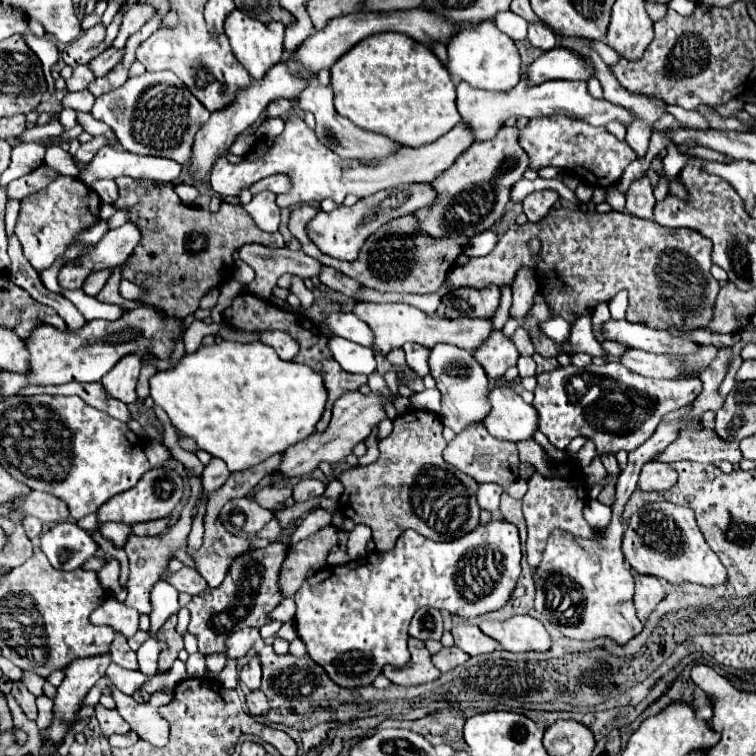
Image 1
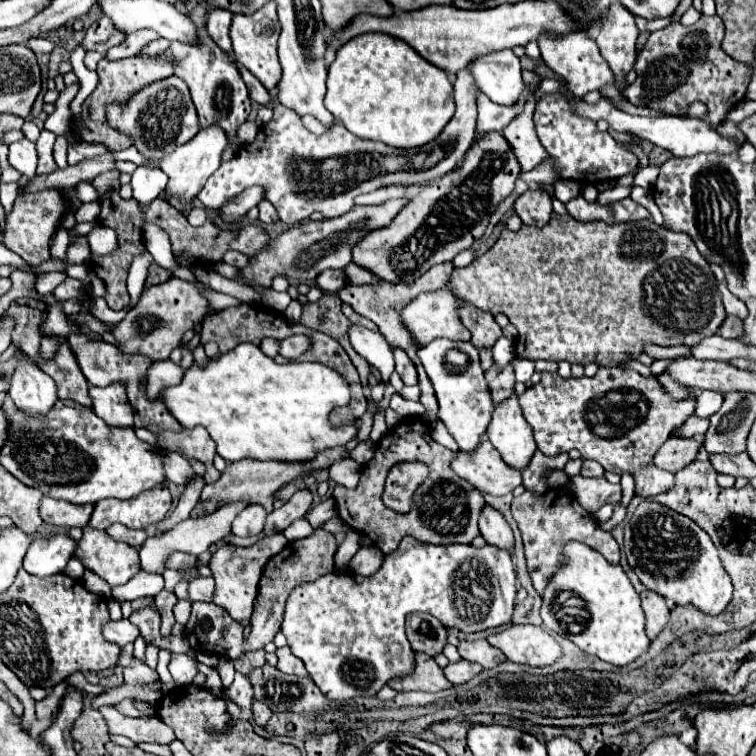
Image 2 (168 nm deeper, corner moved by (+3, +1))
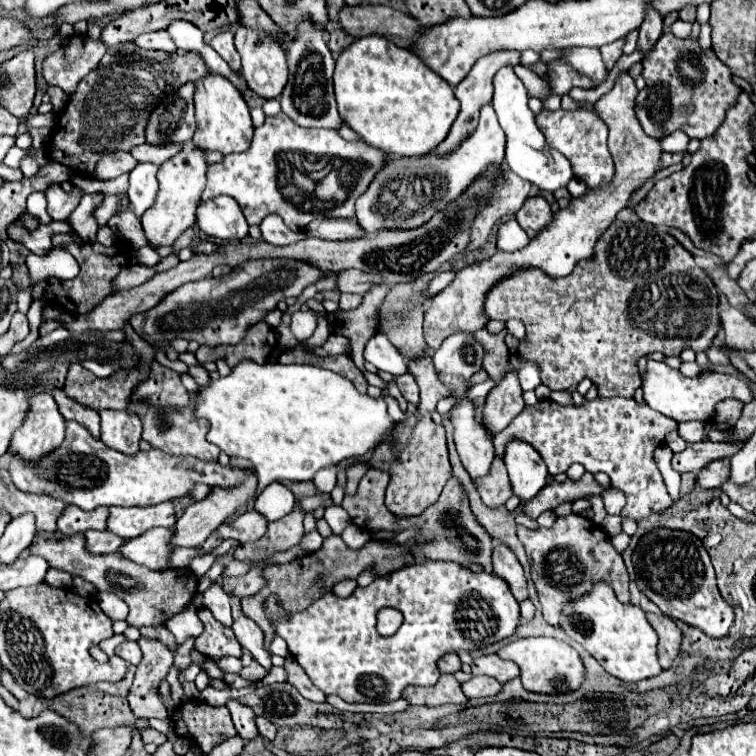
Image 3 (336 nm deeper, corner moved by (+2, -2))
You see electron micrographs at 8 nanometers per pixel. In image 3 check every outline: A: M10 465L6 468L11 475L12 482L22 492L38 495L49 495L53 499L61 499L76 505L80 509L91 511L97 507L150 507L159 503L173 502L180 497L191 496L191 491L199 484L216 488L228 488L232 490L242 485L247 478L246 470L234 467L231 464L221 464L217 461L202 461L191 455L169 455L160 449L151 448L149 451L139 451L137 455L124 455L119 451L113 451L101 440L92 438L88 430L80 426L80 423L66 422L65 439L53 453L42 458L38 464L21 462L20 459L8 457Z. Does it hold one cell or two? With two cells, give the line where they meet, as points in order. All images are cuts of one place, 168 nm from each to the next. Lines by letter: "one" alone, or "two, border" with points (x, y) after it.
A: one

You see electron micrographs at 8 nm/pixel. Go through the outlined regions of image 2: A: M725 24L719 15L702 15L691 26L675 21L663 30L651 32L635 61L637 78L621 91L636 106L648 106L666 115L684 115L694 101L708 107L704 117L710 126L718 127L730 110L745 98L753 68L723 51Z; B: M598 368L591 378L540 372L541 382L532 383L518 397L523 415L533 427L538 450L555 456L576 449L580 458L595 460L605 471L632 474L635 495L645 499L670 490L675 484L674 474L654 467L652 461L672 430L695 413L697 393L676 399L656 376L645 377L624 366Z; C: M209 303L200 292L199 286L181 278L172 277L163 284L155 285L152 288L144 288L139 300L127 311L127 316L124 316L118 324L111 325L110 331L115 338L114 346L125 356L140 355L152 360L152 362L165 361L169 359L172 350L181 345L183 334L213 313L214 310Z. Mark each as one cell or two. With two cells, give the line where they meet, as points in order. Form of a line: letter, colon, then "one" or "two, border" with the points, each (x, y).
A: one
B: one
C: one

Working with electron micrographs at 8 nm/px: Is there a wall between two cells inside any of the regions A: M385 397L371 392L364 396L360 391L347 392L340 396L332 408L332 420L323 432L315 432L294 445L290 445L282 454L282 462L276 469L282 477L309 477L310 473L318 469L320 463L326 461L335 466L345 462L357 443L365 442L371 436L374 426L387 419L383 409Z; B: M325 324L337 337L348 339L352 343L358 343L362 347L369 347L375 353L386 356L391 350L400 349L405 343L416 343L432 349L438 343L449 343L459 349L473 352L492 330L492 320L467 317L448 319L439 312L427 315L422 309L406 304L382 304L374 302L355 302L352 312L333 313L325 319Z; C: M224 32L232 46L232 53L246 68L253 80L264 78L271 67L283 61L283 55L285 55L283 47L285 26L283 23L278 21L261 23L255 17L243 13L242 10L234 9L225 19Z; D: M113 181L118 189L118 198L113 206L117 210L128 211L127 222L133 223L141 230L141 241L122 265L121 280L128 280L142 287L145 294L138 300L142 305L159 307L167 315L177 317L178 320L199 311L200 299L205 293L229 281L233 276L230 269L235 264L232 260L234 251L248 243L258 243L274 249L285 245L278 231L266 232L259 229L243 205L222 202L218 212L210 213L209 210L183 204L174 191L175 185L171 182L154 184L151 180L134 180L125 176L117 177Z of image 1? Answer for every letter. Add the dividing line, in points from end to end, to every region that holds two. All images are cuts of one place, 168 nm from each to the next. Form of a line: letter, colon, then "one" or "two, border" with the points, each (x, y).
A: one
B: two, border (352, 312), (368, 326), (373, 334), (373, 348)
C: one
D: one

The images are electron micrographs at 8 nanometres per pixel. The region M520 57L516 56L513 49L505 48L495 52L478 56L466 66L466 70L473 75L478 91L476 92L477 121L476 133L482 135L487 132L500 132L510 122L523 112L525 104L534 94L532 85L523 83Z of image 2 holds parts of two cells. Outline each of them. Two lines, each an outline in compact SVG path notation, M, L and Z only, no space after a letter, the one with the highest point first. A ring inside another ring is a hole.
M505 48L476 57L466 66L466 70L473 75L478 91L484 92L495 104L510 105L519 99L525 85L519 59L513 49Z
M525 84L519 99L514 104L500 105L491 101L484 92L476 92L476 107L477 107L477 121L476 121L476 133L482 135L487 132L500 132L508 126L510 122L523 112L525 104L534 94L532 85Z

